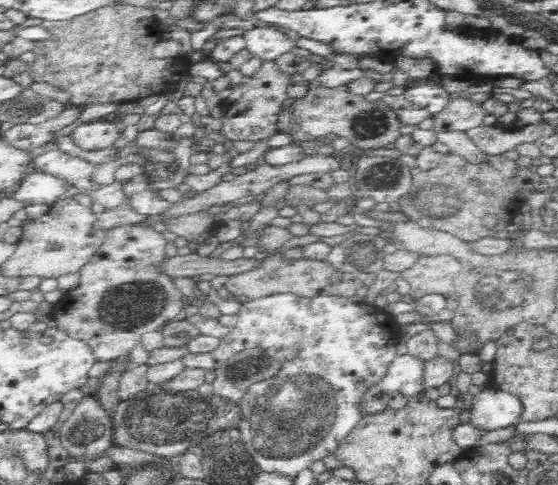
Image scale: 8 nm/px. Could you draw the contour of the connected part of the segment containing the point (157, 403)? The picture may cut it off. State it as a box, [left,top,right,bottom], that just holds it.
[112,381,242,458]

